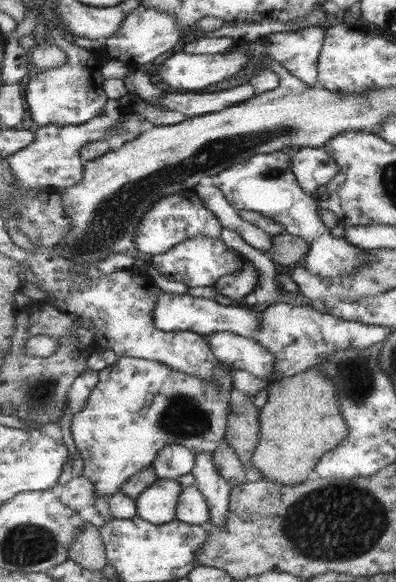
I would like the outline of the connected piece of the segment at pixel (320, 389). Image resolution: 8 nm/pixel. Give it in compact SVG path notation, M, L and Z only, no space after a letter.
M313 368L272 383L268 390L269 400L260 409L261 439L252 462L259 473L273 483L303 484L314 476L319 460L350 435L349 424L343 418L336 395L337 386L321 370Z

